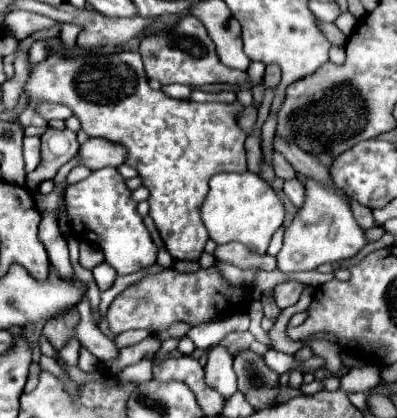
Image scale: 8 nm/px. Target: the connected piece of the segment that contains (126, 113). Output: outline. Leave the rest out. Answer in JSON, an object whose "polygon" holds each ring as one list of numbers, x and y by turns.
{"polygon":[[49,52,45,60,41,60,39,64,35,64,31,68,31,74,29,74,29,78,27,78,25,86,23,86,23,92,27,94,27,104,25,104,23,112,19,114,19,122,22,127,45,126,47,122,39,121,40,119,38,119,38,114,35,113,34,107,37,104,41,104,41,102,55,102,55,104,67,105,73,110,73,114,80,120,81,130,85,130,89,137,107,138,111,142,125,144,127,150,129,150,127,164,139,170,139,176,143,178,143,184,151,190,149,216,155,220,155,226,161,232,161,238,163,238,169,254,175,260,199,260,199,256,201,256,201,252,205,248,205,242,209,240,207,228,205,228,205,224,201,220,201,212,199,212,199,208,203,204,203,194,209,190,209,178,213,174,219,174,219,172,241,172,241,170,245,172,247,170,247,158,245,158,245,148,243,148,243,142,245,142,247,134,237,126,237,112,243,110,243,106,239,102,233,102,233,104,197,104,197,102,191,102,191,100,173,100,173,98,165,96,163,92,155,92,149,86,149,80,147,80,147,74,145,74,145,68,143,68,139,52,117,52,117,54,101,54,101,56,99,54,81,54,77,58,65,58,59,52]]}

